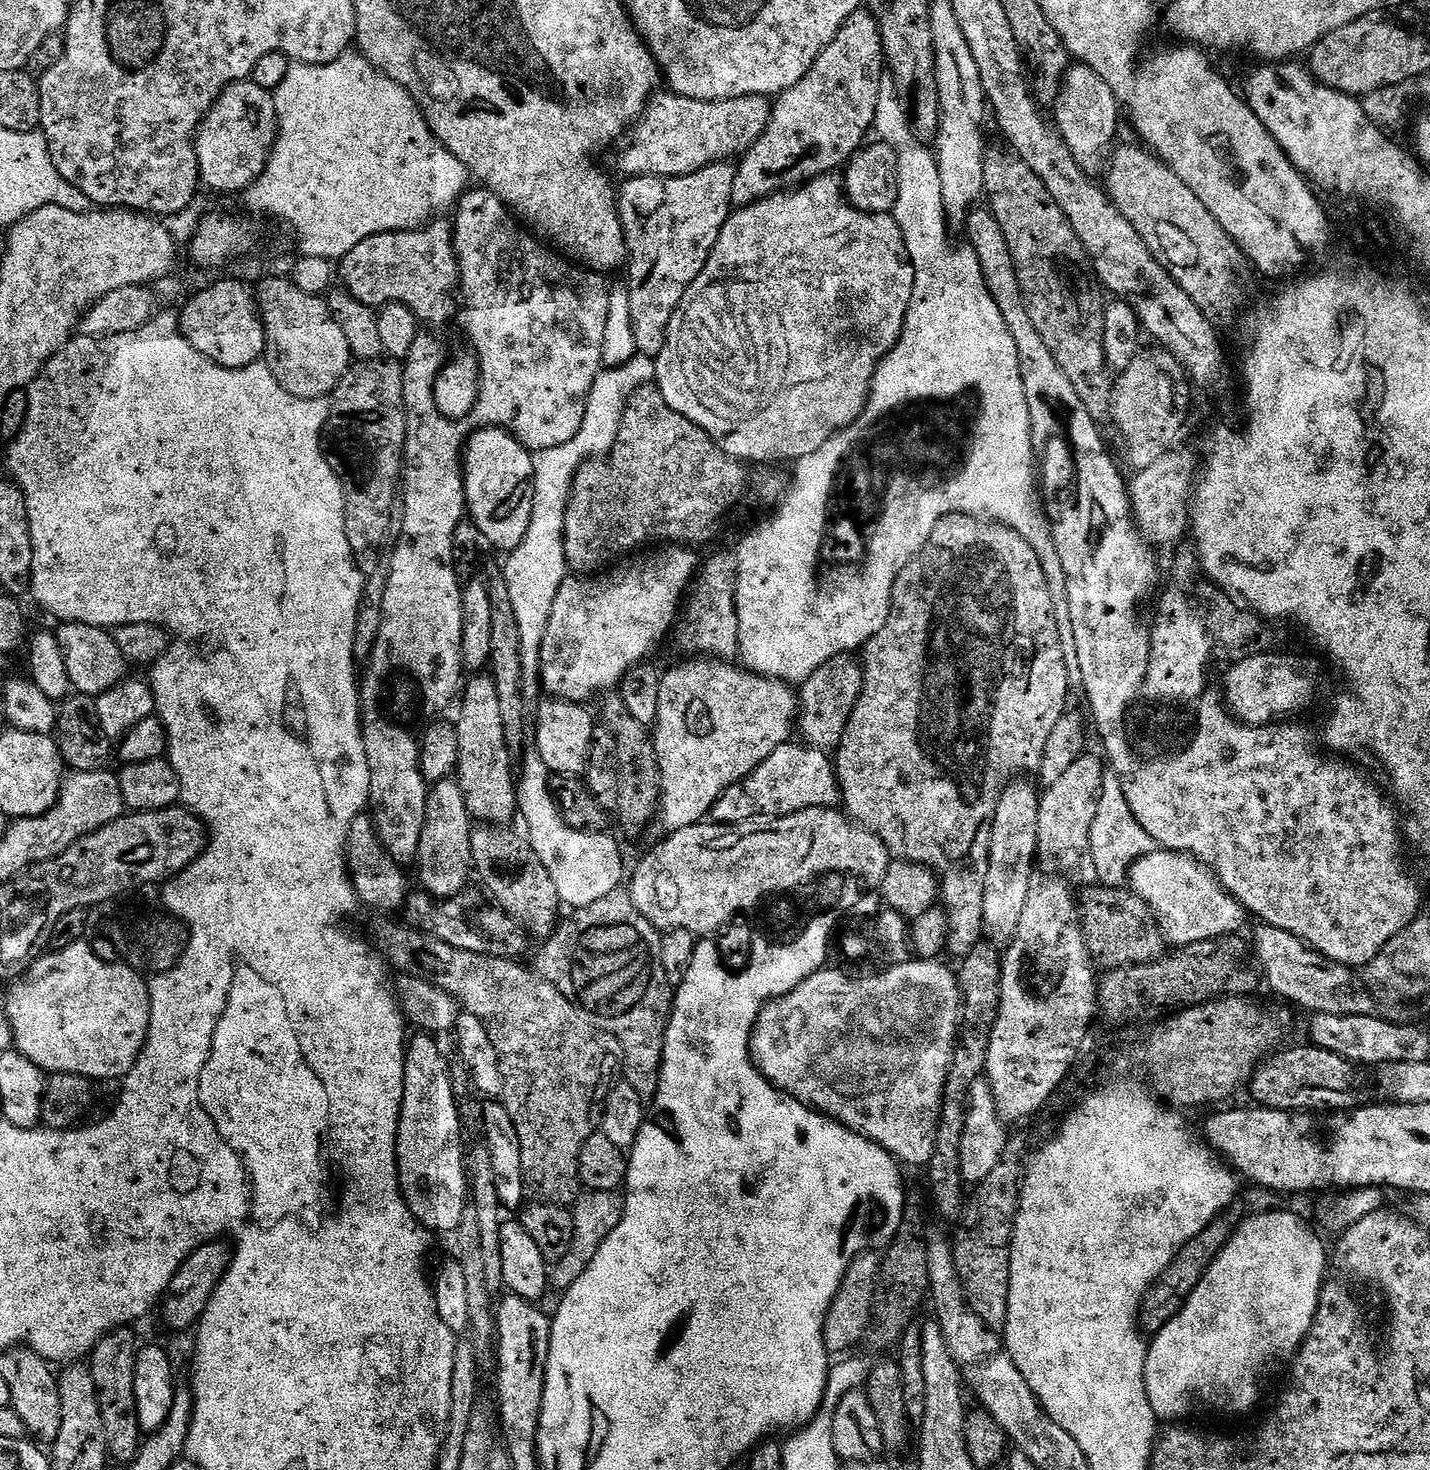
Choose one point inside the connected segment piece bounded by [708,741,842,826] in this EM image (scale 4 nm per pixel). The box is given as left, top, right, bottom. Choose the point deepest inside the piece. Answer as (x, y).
(793, 777)

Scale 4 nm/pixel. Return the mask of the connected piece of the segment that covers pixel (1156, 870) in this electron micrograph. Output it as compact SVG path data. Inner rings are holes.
M1152 849L1133 863L1126 884L1153 906L1167 927L1177 930L1182 944L1209 942L1228 934L1237 934L1248 919L1243 905L1225 892L1212 877L1211 869L1182 851Z

